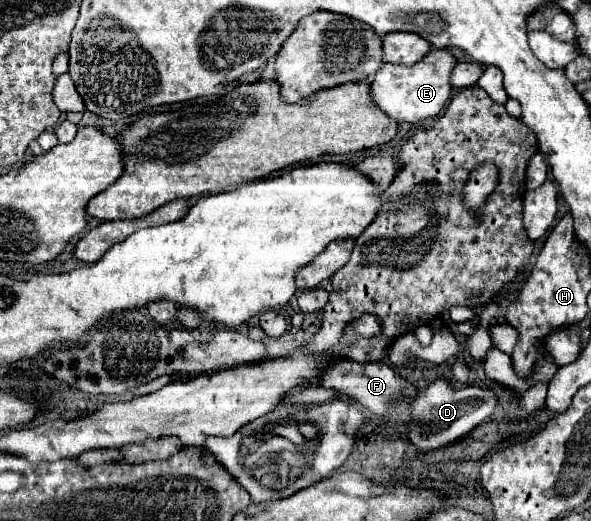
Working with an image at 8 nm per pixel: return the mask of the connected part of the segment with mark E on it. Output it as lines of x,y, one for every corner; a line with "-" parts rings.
432,48
418,64
414,66
398,66
398,64
384,64
378,72
374,82
370,84
372,102
392,120
416,124
426,118
434,118
442,112
452,96
452,86
448,84
448,74
456,64
454,56
448,50

